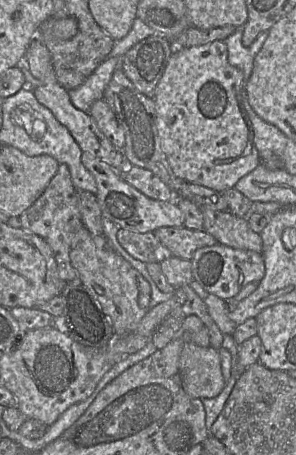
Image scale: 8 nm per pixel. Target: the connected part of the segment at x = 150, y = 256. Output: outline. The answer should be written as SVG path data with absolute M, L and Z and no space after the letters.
M120 228L117 238L130 255L144 263L161 263L173 256L171 251L156 237L154 231L139 233Z

